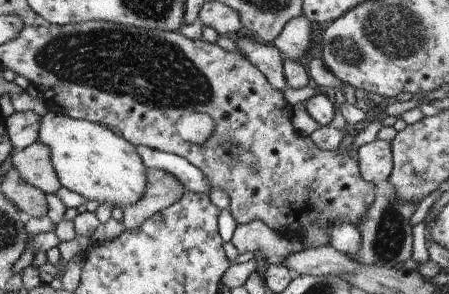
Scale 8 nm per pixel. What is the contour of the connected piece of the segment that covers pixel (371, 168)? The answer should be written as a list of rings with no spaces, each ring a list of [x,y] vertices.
[[[374,139],[357,149],[357,160],[361,177],[369,183],[388,179],[392,170],[392,157],[388,141]]]

